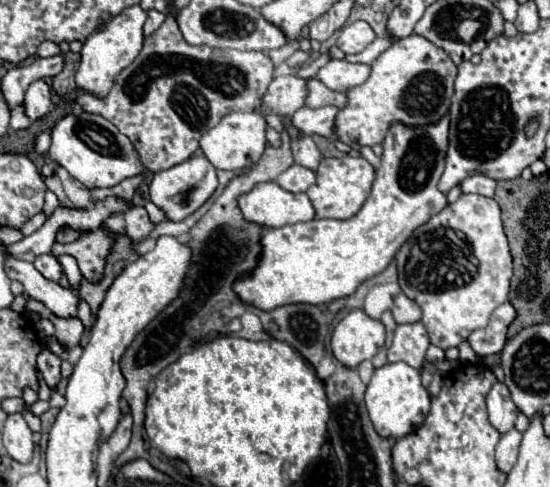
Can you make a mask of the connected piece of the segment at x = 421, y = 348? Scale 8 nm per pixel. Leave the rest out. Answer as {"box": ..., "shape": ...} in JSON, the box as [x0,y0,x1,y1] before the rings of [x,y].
{"box":[388,321,430,369],"shape":[[[422,321],[398,325],[392,345],[388,349],[388,361],[390,363],[404,361],[410,367],[420,369],[424,365],[428,347],[430,347],[430,339]]]}

